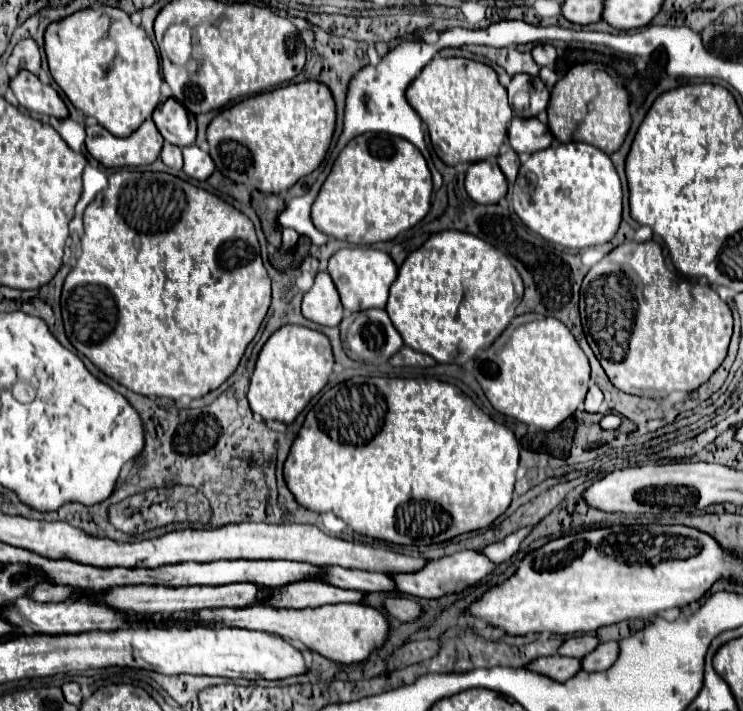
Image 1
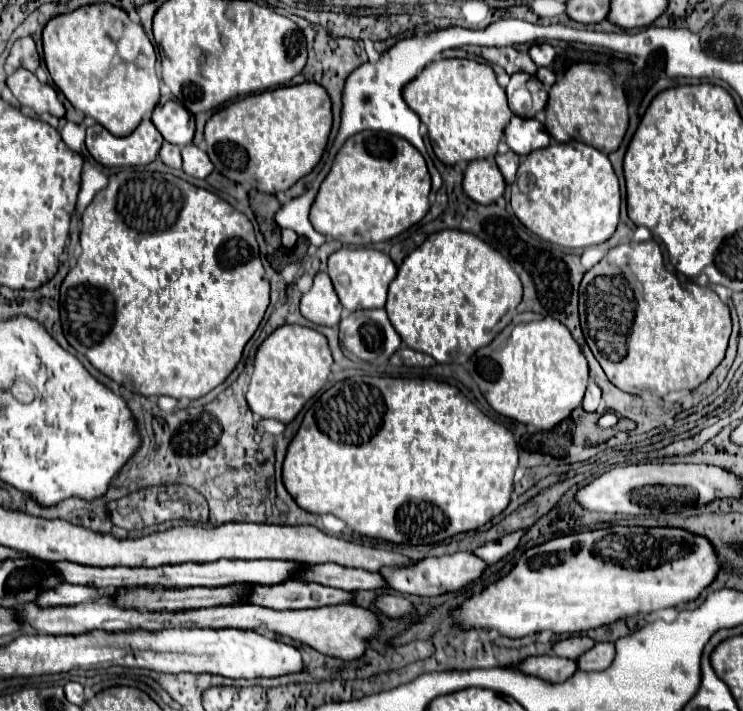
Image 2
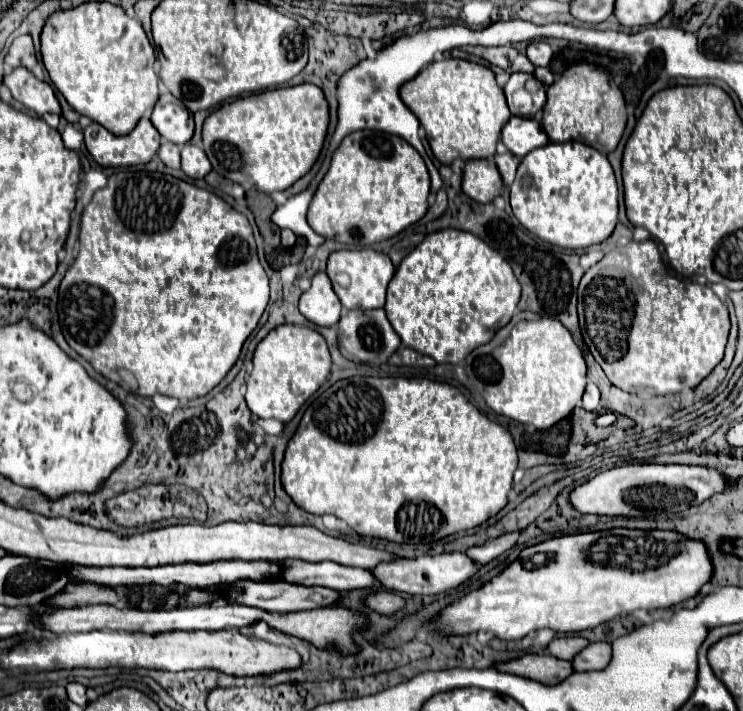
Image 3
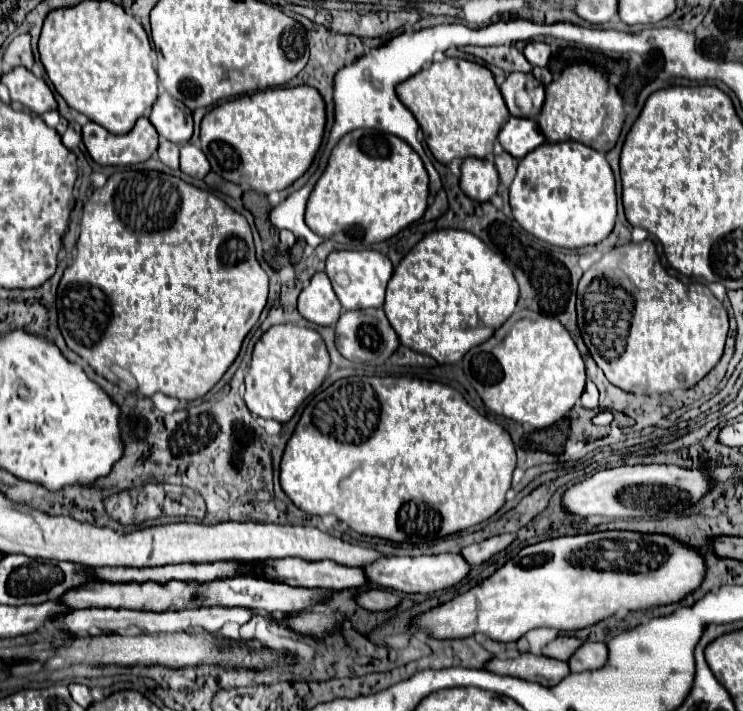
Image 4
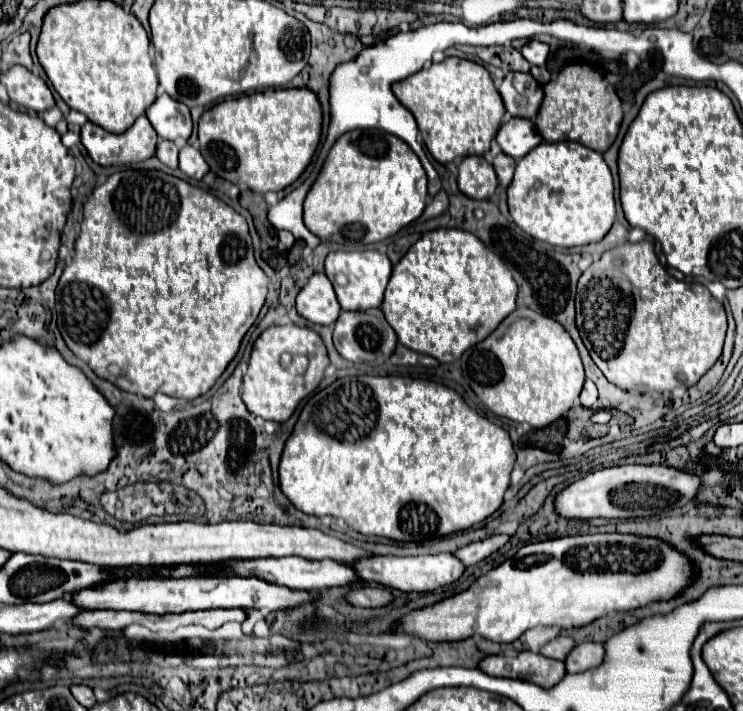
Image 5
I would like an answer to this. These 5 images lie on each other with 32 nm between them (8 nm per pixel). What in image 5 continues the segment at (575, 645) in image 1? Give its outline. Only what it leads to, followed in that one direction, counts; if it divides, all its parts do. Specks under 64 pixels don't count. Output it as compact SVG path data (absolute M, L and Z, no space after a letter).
M556 636L554 640L546 642L540 648L540 654L544 654L546 658L554 658L554 660L564 660L564 656L574 648L574 640L568 636Z

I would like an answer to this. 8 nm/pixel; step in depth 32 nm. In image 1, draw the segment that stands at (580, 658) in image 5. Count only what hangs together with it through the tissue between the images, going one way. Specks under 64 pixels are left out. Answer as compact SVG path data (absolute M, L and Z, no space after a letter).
M602 642L590 654L586 654L582 662L582 670L586 672L600 672L608 670L618 656L618 642Z

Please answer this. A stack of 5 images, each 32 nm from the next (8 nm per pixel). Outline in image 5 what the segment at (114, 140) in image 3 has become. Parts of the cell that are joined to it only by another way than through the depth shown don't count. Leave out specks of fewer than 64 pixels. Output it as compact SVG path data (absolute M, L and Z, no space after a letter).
M140 116L126 132L112 134L86 122L82 126L82 144L88 156L100 166L122 166L142 162L156 152L158 134L146 116Z

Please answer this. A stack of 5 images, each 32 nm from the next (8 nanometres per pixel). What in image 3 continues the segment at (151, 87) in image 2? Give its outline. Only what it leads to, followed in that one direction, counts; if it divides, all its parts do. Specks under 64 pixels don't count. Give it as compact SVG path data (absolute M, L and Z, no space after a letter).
M84 2L76 8L50 14L40 36L42 62L52 84L80 114L98 122L112 134L128 134L158 100L158 76L154 72L154 48L142 24L110 2Z

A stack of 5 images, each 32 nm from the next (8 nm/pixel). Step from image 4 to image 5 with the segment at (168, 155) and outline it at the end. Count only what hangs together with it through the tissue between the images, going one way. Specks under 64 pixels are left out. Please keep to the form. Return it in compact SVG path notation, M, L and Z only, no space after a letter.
M160 138L156 146L156 158L170 168L178 168L178 146L170 140Z

